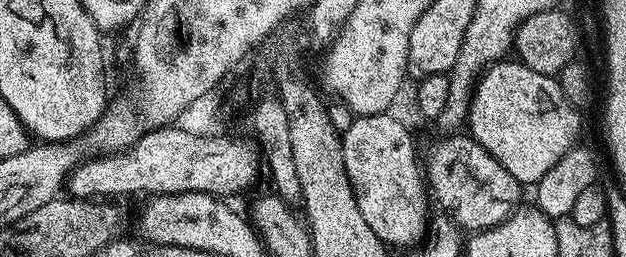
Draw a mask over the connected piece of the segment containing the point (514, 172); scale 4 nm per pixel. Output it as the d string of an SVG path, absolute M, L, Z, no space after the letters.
M500 60L494 66L487 67L483 71L481 77L476 81L475 94L471 97L471 110L467 113L466 125L471 126L469 129L470 137L481 144L481 148L485 148L485 152L489 152L497 160L497 164L501 164L509 171L509 176L513 176L520 184L534 184L541 180L541 176L545 176L545 172L549 172L549 168L553 168L553 164L557 164L557 160L561 160L561 156L565 156L565 152L569 152L580 141L579 133L583 130L583 122L579 119L580 111L572 102L565 97L563 90L559 87L558 81L550 74L542 74L541 72L533 72L533 68L523 65L518 60Z

